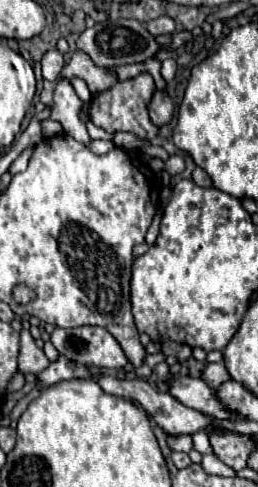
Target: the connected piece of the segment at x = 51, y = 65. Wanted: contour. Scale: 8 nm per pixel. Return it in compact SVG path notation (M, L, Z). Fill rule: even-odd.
M57 49L47 51L47 53L43 55L43 59L41 59L43 79L47 79L47 81L57 81L59 75L61 75L63 65L65 65L65 59L63 59L63 55L61 55Z

